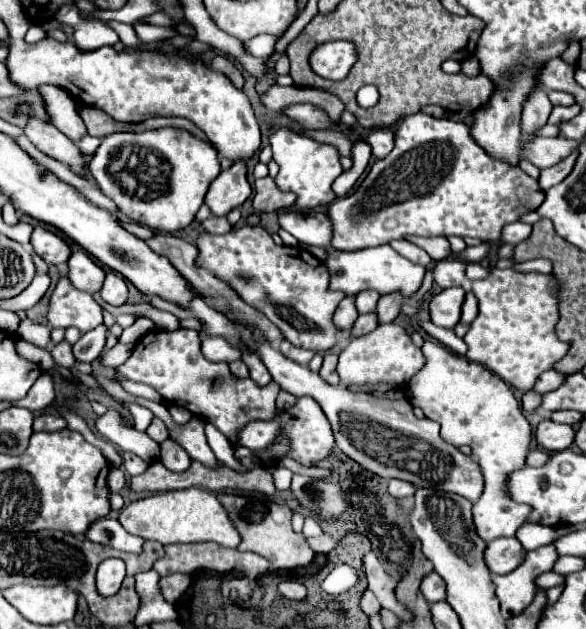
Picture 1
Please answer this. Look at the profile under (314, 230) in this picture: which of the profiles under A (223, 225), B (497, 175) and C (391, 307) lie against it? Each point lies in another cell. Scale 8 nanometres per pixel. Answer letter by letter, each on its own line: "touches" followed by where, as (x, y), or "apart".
A: apart
B: touches (332, 228)
C: apart

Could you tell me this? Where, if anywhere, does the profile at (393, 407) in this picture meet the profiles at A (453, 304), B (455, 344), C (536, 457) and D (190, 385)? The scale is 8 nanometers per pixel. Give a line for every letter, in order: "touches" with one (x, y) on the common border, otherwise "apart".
A: apart
B: apart
C: apart
D: touches (276, 382)

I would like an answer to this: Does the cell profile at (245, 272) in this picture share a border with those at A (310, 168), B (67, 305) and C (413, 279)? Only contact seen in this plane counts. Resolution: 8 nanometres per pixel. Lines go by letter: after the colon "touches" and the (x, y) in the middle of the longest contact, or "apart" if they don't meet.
A: apart
B: apart
C: touches (329, 279)

